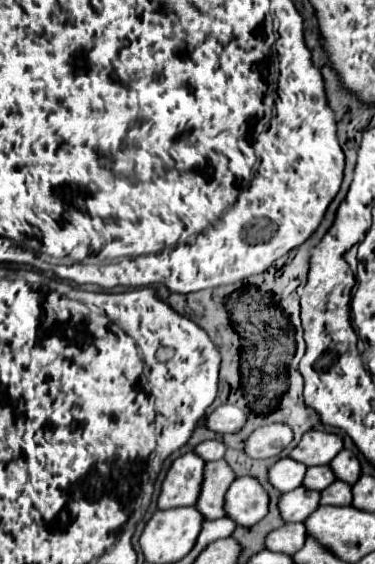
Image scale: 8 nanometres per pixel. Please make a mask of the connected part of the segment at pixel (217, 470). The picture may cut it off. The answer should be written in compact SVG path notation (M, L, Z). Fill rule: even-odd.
M212 461L204 467L204 481L202 493L196 501L196 507L206 519L220 519L226 517L224 499L230 483L236 479L236 473L228 465L228 461Z

